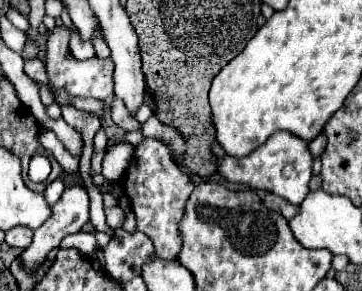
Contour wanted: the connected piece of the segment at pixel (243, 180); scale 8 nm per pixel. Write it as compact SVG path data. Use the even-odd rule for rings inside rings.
M278 131L274 133L264 145L256 147L252 153L248 153L246 157L238 159L238 157L230 157L224 155L222 159L218 159L218 167L216 171L228 181L228 183L240 183L246 185L250 189L262 189L262 191L270 191L276 193L280 197L284 197L286 201L290 201L292 205L300 205L310 187L308 181L312 177L312 155L308 151L308 145L304 145L304 141L300 141L298 137L292 137L290 133ZM292 163L294 169L290 175L284 175L284 167Z

